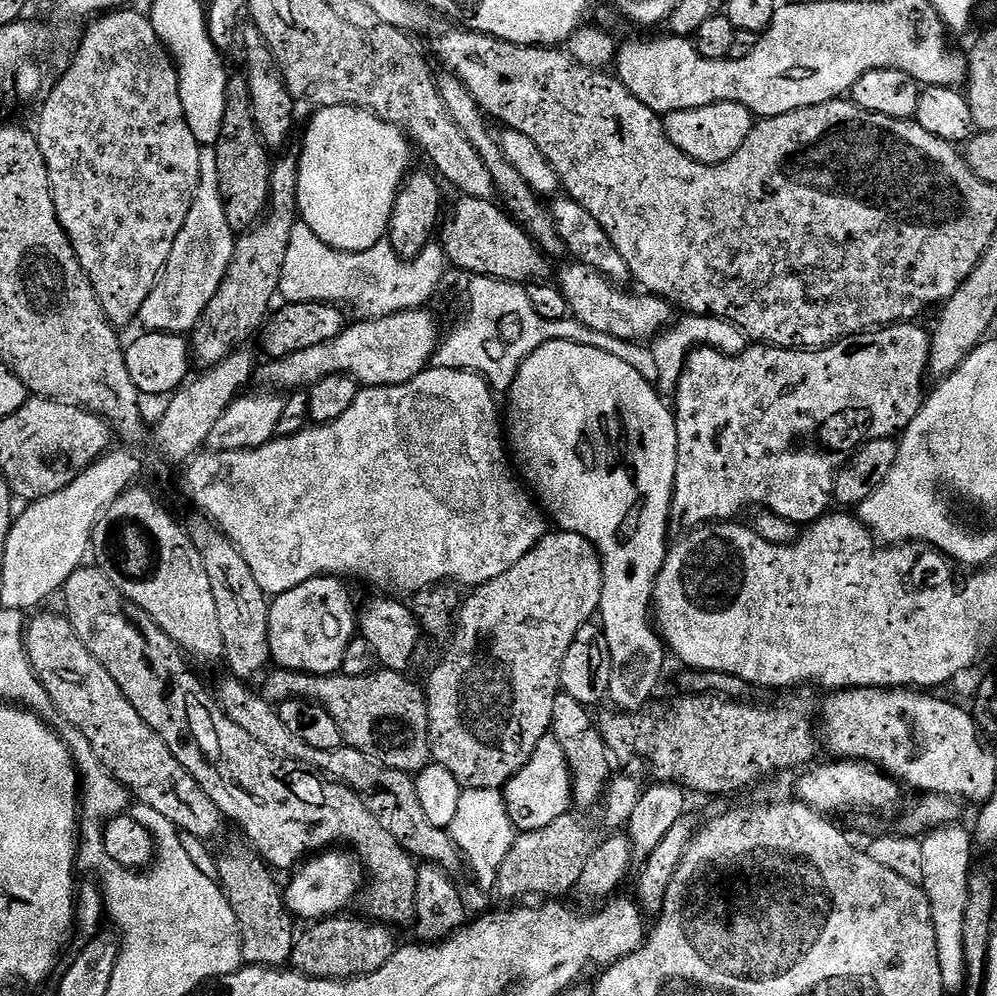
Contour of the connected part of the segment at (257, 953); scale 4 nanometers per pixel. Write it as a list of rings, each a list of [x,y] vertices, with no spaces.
[[[243,847],[228,848],[215,859],[219,886],[224,891],[224,897],[230,902],[230,910],[234,912],[238,926],[244,964],[257,968],[283,969],[292,958],[293,921],[285,908],[281,885],[276,885],[276,880],[272,877],[275,876],[273,869],[269,868],[251,847]]]

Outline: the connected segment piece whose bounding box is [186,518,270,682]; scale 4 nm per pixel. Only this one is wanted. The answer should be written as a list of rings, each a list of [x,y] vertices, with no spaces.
[[[199,518],[186,531],[192,544],[202,558],[206,568],[206,578],[210,580],[210,590],[214,590],[214,606],[218,606],[218,630],[224,643],[224,660],[233,677],[248,682],[264,667],[269,667],[268,654],[268,606],[269,597],[254,582],[250,568],[240,551],[230,543],[228,537],[207,519]]]

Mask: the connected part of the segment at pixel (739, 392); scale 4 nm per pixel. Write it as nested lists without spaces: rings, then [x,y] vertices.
[[[916,322],[889,324],[883,328],[860,332],[857,336],[843,337],[835,344],[828,345],[827,348],[815,350],[749,346],[736,356],[727,356],[714,351],[713,348],[692,349],[684,359],[684,369],[680,372],[680,381],[676,386],[674,397],[678,446],[676,447],[676,473],[672,487],[671,527],[691,530],[700,527],[701,524],[732,522],[739,517],[736,515],[743,508],[752,508],[755,504],[758,506],[757,509],[770,512],[778,518],[786,518],[801,526],[810,525],[825,515],[829,511],[828,504],[833,503],[832,482],[836,479],[836,472],[840,469],[840,465],[845,463],[846,457],[856,449],[869,444],[871,440],[886,440],[903,433],[926,399],[924,376],[926,377],[930,336],[918,325],[919,323]]]

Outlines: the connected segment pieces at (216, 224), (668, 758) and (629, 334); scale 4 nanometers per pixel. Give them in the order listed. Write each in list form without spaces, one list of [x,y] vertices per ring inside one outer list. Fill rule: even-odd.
[[[201,145],[199,175],[184,226],[175,236],[166,266],[161,268],[154,287],[142,302],[137,321],[150,332],[191,333],[210,298],[214,298],[220,280],[229,268],[235,244],[234,230],[229,226],[218,186],[217,152],[215,145]]]
[[[688,694],[685,700],[678,701],[673,708],[648,706],[635,712],[612,710],[609,716],[601,720],[599,717],[598,729],[609,753],[628,756],[633,752],[636,756],[645,756],[649,766],[656,771],[657,781],[679,784],[689,793],[728,796],[731,792],[740,792],[750,787],[755,780],[771,772],[784,772],[787,768],[803,769],[813,763],[811,760],[816,748],[818,752],[818,736],[813,725],[812,728],[808,725],[812,700],[808,696],[792,695],[796,694],[781,695],[784,697],[777,704],[748,704],[715,694]]]
[[[571,263],[561,270],[558,287],[568,303],[569,313],[586,327],[598,330],[605,338],[612,339],[613,336],[616,340],[648,342],[673,323],[674,308],[667,300],[661,300],[659,296],[651,294],[631,296],[630,293],[620,289],[623,287],[617,286],[585,264]]]

